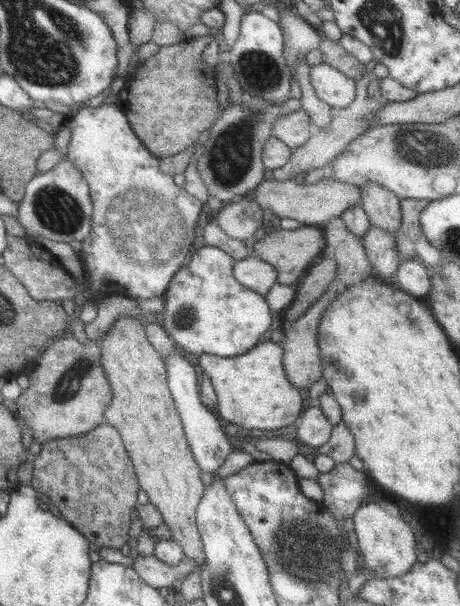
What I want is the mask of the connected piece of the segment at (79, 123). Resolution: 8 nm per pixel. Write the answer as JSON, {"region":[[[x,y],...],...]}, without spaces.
{"region":[[[104,102],[98,107],[88,105],[87,107],[77,109],[66,117],[63,127],[65,126],[70,128],[71,134],[69,149],[66,154],[67,158],[70,159],[85,176],[85,179],[89,184],[91,201],[93,202],[91,232],[90,235],[83,240],[82,249],[79,252],[83,263],[85,264],[87,278],[87,282],[80,286],[80,290],[88,291],[89,295],[92,295],[97,299],[102,298],[104,295],[125,295],[126,297],[136,299],[138,302],[154,296],[162,296],[166,292],[170,281],[174,278],[174,273],[178,272],[190,262],[190,255],[193,251],[192,240],[194,240],[194,226],[196,226],[196,220],[198,220],[198,216],[200,216],[200,212],[202,212],[202,202],[185,191],[184,187],[180,188],[179,186],[176,186],[173,176],[168,176],[161,172],[159,169],[159,158],[154,156],[144,146],[144,143],[138,136],[136,136],[136,133],[130,126],[126,112],[120,107],[118,102],[111,104]]]}

